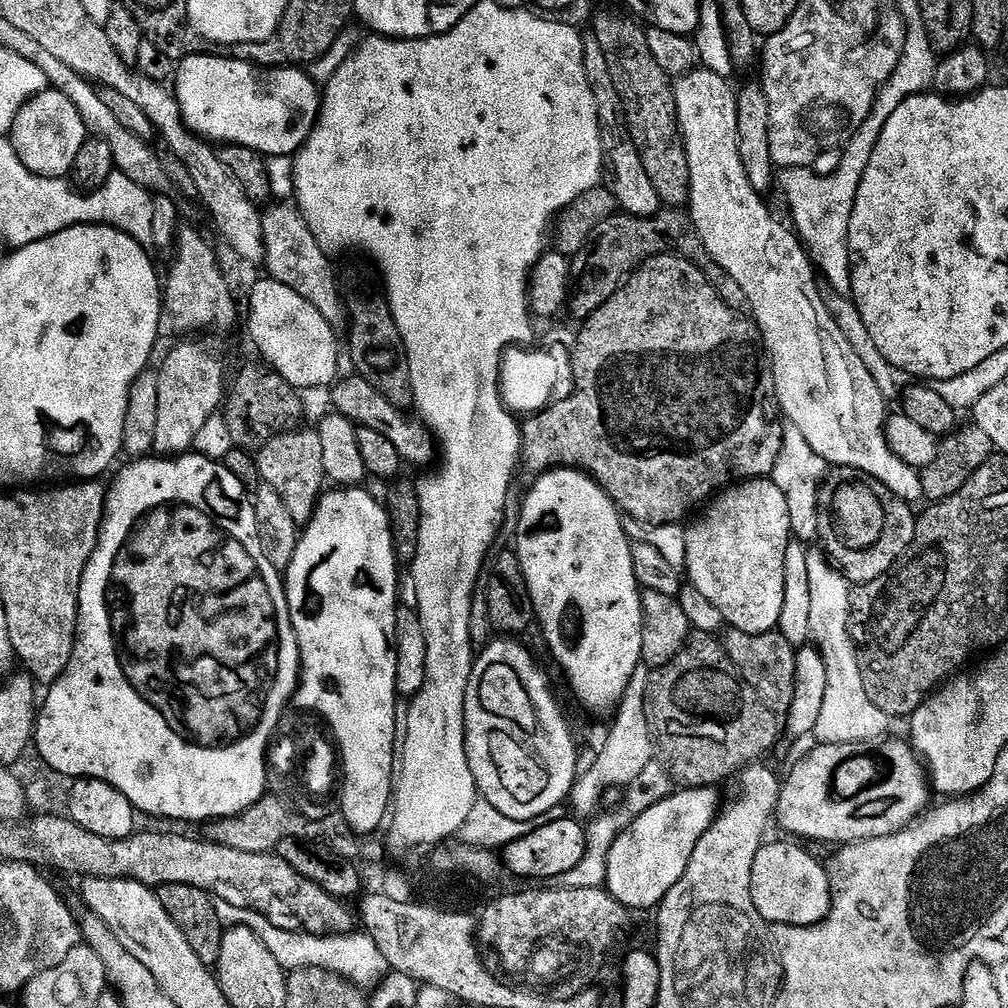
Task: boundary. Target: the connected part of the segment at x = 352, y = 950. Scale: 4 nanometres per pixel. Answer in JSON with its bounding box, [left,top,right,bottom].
[271,929,382,986]

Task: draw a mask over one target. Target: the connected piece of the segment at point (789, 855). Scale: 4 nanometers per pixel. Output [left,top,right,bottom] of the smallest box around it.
[747,843,832,928]

